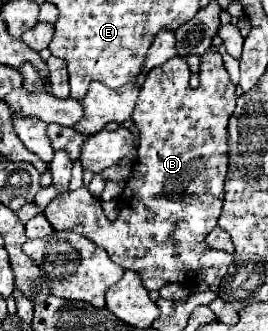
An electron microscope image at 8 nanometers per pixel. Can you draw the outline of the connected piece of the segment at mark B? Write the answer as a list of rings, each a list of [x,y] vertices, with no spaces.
[[[208,50],[202,56],[198,88],[188,86],[188,76],[188,64],[180,56],[170,60],[170,72],[164,72],[164,64],[156,66],[154,72],[148,72],[148,80],[140,90],[140,98],[132,114],[132,120],[140,130],[138,160],[132,166],[132,174],[122,192],[122,210],[114,222],[108,220],[101,201],[94,198],[87,187],[56,196],[44,210],[54,230],[78,232],[102,246],[118,266],[140,272],[148,290],[160,290],[170,282],[182,286],[194,286],[200,282],[220,286],[228,266],[234,261],[233,255],[228,252],[206,248],[204,236],[214,228],[224,200],[224,180],[228,172],[228,120],[236,108],[236,86],[230,82],[222,56],[216,50]]]

